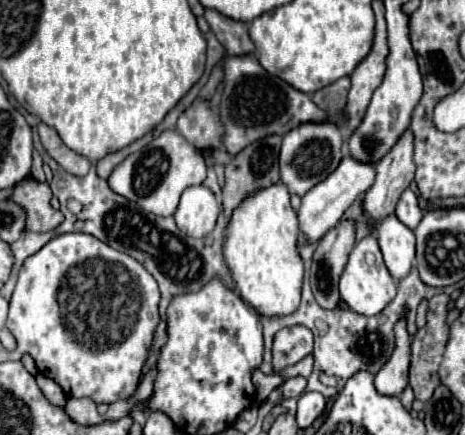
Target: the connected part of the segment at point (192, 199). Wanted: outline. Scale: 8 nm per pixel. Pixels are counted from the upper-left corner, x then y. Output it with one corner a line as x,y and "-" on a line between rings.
191,186
181,194
175,222
191,238
207,236
217,222
219,206
213,192
205,186

